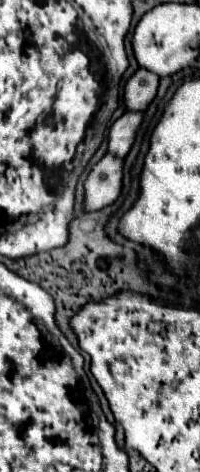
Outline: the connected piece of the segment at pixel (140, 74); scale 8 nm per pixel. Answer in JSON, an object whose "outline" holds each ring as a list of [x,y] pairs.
{"outline":[[[139,68],[125,86],[125,104],[127,110],[145,110],[157,94],[161,76]]]}

